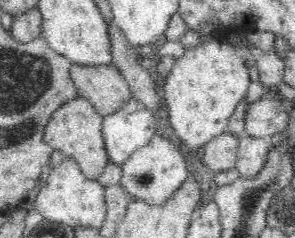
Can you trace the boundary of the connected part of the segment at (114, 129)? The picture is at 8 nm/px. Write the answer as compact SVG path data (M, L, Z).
M132 97L116 113L104 116L103 134L111 162L123 165L136 149L151 142L156 133L153 114Z

